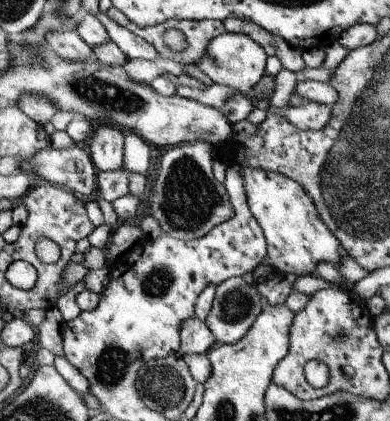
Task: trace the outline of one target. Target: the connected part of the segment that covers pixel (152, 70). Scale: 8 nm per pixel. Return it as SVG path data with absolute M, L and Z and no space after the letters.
M156 57L154 60L142 60L142 59L128 59L122 66L124 72L136 80L136 82L150 83L154 78L162 76L164 73L169 73L178 77L180 74L186 74L183 70L183 65L174 60L168 58Z

